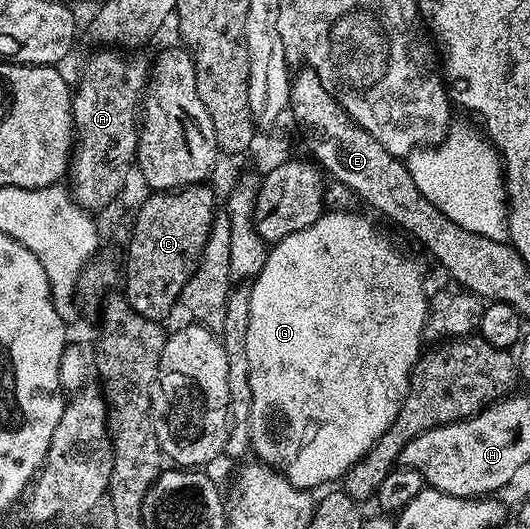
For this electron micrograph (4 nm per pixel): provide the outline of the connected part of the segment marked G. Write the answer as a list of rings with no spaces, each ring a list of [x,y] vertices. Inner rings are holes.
[[[338,208],[333,211],[335,214],[329,212],[323,213],[320,218],[310,226],[304,228],[302,231],[292,232],[291,235],[284,236],[279,242],[273,243],[269,247],[266,263],[258,277],[253,279],[252,285],[249,287],[250,293],[250,315],[248,316],[247,328],[247,354],[248,354],[248,372],[250,373],[250,390],[252,392],[251,400],[251,415],[248,416],[250,445],[249,449],[252,451],[253,457],[257,461],[267,465],[278,468],[279,473],[285,475],[292,485],[298,489],[315,489],[314,486],[330,482],[338,479],[338,481],[345,477],[347,471],[350,470],[352,464],[356,464],[365,454],[368,453],[376,444],[376,440],[380,440],[380,436],[384,436],[384,432],[388,432],[388,428],[396,420],[396,416],[402,407],[402,401],[405,400],[407,392],[410,390],[410,375],[414,373],[414,364],[420,357],[420,351],[423,349],[424,335],[426,332],[426,311],[428,309],[428,290],[426,294],[426,286],[422,283],[422,266],[410,254],[402,254],[402,250],[385,234],[382,230],[377,230],[368,219],[362,214],[346,214],[345,209]]]

